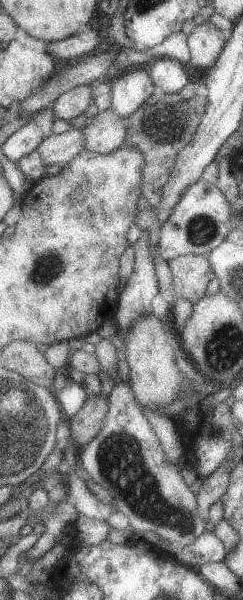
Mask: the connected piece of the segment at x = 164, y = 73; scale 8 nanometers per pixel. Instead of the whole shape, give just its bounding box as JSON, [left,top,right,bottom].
[147,58,189,94]

